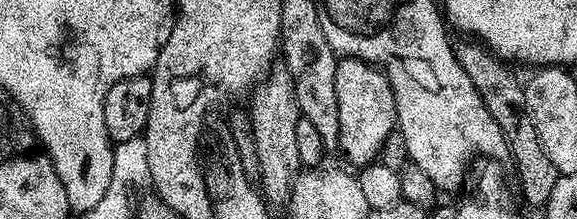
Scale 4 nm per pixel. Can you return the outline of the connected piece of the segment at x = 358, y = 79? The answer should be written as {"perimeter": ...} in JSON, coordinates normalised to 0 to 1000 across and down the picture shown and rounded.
{"perimeter":[[[588,260],[582,292],[582,493],[589,493],[589,703],[608,740],[608,763],[641,753],[660,708],[662,662],[672,612],[685,594],[690,548],[686,457],[667,338],[646,283]]]}

